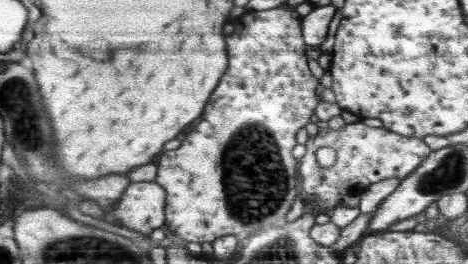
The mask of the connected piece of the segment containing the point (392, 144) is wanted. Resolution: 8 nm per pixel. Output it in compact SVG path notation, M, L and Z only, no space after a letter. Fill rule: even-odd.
M361 121L345 124L340 129L320 128L315 136L309 137L306 153L299 159L297 170L302 194L307 194L307 204L315 210L330 212L346 196L358 196L375 182L387 178L399 178L402 181L415 172L432 151L423 139L400 136L387 128L371 127ZM325 146L333 148L337 154L335 164L328 168L321 167L315 159L315 152Z

